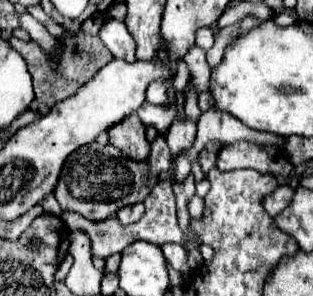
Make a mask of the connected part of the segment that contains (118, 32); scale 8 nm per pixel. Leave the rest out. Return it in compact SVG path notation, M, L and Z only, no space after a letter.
M109 18L105 28L99 32L99 38L105 42L105 46L121 60L135 62L135 42L127 30L127 26L121 20Z

